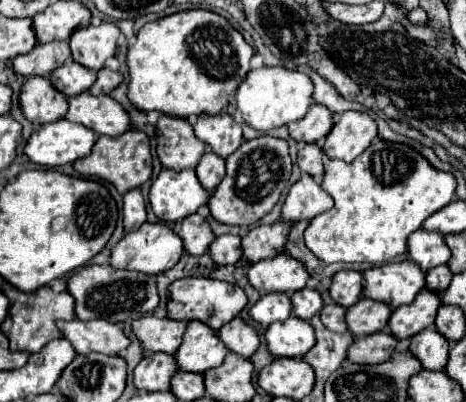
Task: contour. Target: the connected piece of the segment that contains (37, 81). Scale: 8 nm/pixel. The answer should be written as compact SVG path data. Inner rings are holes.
M29 78L21 88L19 106L29 122L49 124L63 118L63 110L67 110L67 98L57 94L47 78Z

